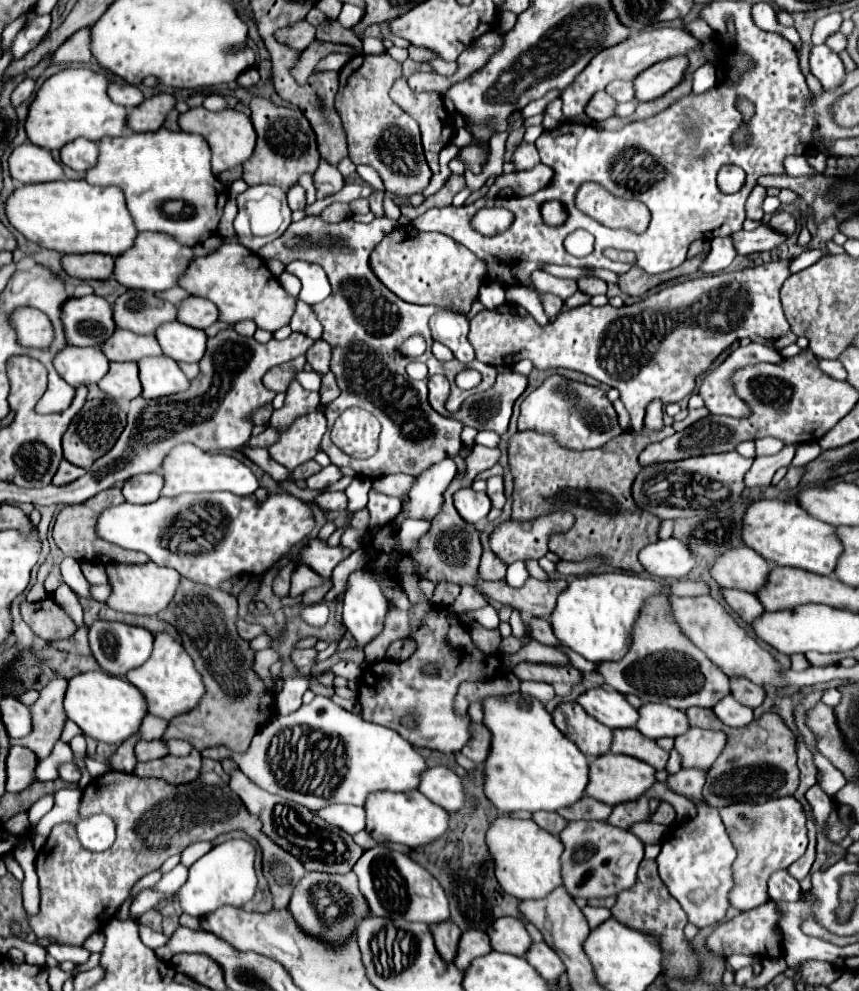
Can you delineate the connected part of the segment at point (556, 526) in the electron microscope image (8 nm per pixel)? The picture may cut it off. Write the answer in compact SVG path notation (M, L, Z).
M556 511L548 513L546 517L538 517L534 521L504 521L500 523L492 535L490 535L490 549L504 559L508 565L514 561L526 561L526 559L542 559L550 549L548 549L548 539L554 533L566 533L574 525L574 515L570 511Z

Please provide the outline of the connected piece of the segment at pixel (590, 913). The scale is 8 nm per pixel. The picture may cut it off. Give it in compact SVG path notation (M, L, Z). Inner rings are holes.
M586 905L582 909L582 913L586 915L586 919L588 919L592 929L598 927L600 923L604 923L606 919L610 919L610 909L606 909L606 907L590 907L590 905Z

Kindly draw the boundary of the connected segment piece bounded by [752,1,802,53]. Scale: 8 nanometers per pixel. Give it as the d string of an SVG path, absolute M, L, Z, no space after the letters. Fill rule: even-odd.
M766 1L754 3L754 5L752 5L752 21L754 21L760 29L764 29L764 31L772 31L772 33L778 33L778 35L782 35L782 37L790 39L799 53L802 47L799 34L796 33L796 29L792 29L792 27L790 27L790 29L786 29L786 27L778 25L776 11L772 9L772 5L770 5L770 3L766 3Z

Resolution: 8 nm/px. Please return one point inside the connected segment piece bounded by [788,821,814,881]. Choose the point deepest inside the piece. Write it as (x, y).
(801, 868)

